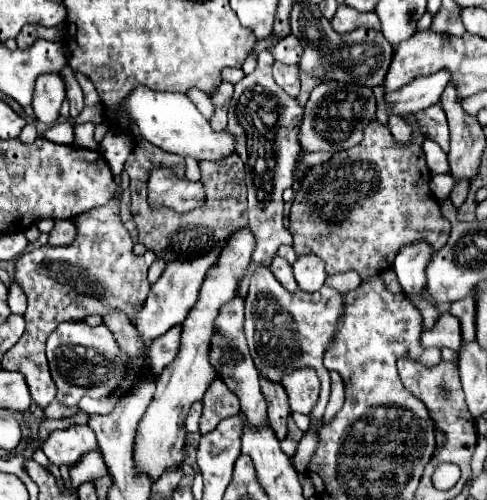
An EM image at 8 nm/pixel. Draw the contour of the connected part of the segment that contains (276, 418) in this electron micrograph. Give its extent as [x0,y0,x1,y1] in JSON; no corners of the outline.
[260,377,290,439]

